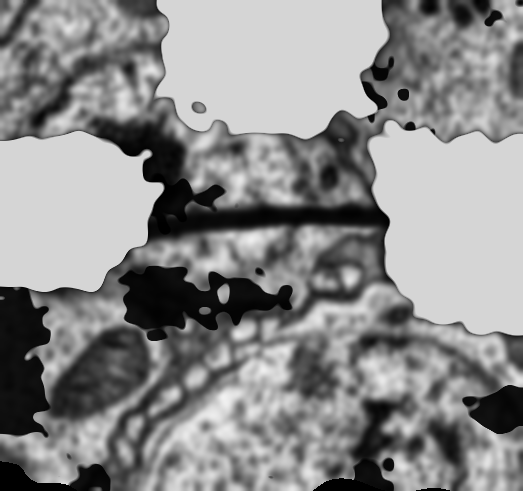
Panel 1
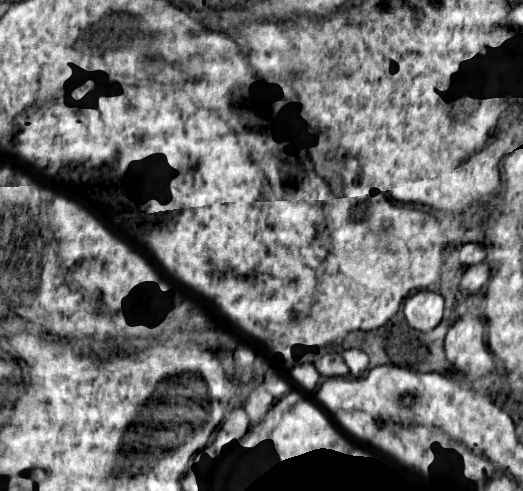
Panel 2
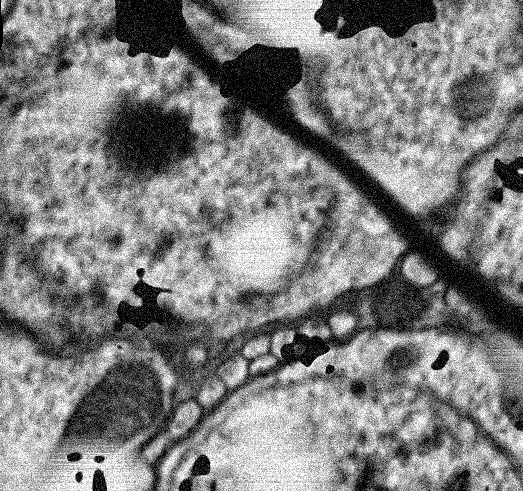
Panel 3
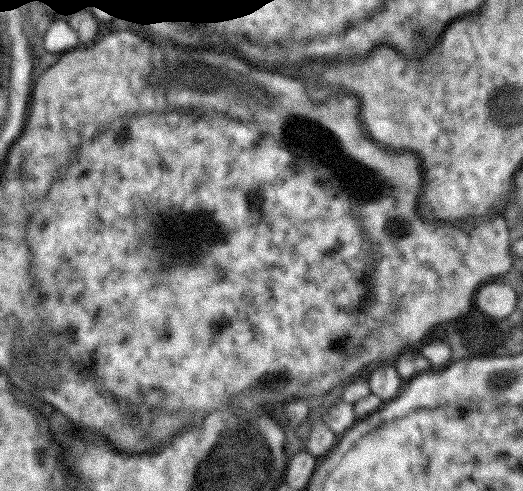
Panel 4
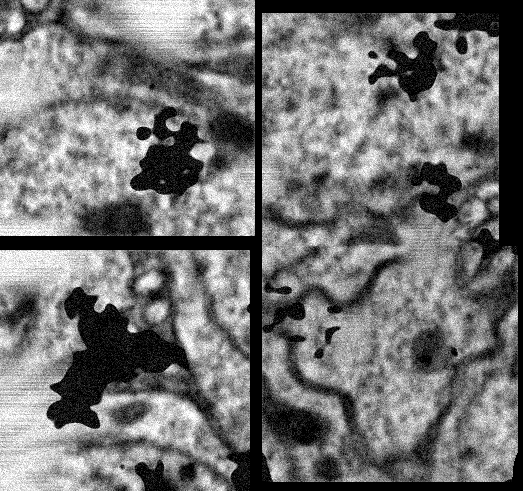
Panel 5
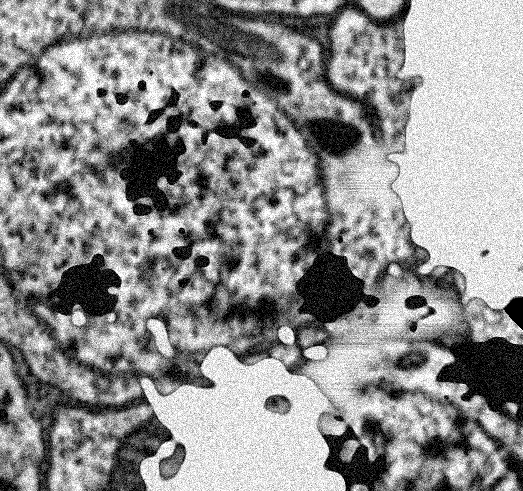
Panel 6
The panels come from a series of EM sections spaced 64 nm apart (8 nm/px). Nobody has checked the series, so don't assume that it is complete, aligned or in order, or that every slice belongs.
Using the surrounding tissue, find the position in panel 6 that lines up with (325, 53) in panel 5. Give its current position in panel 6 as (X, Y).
(100, 211)

